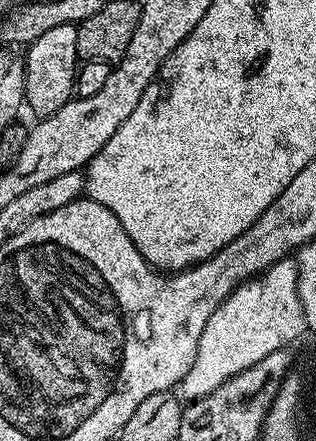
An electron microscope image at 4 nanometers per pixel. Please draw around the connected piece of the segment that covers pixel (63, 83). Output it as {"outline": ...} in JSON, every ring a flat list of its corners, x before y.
{"outline":[[74,23,54,26,26,45,27,60,23,66,23,94,26,107,36,112,36,117,52,116,76,91,75,73,81,57,77,50,77,27]]}

